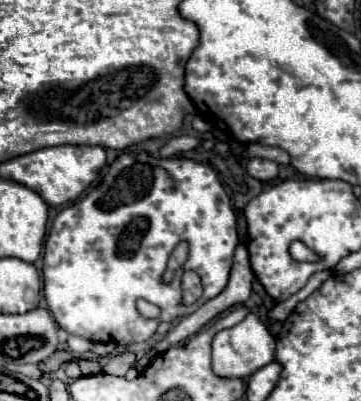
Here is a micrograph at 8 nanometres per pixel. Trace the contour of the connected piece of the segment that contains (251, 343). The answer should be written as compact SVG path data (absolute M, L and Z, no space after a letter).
M250 313L242 323L232 329L220 331L212 341L212 371L218 377L228 379L246 379L260 367L272 363L276 349L276 339L268 333L266 325L256 313Z

